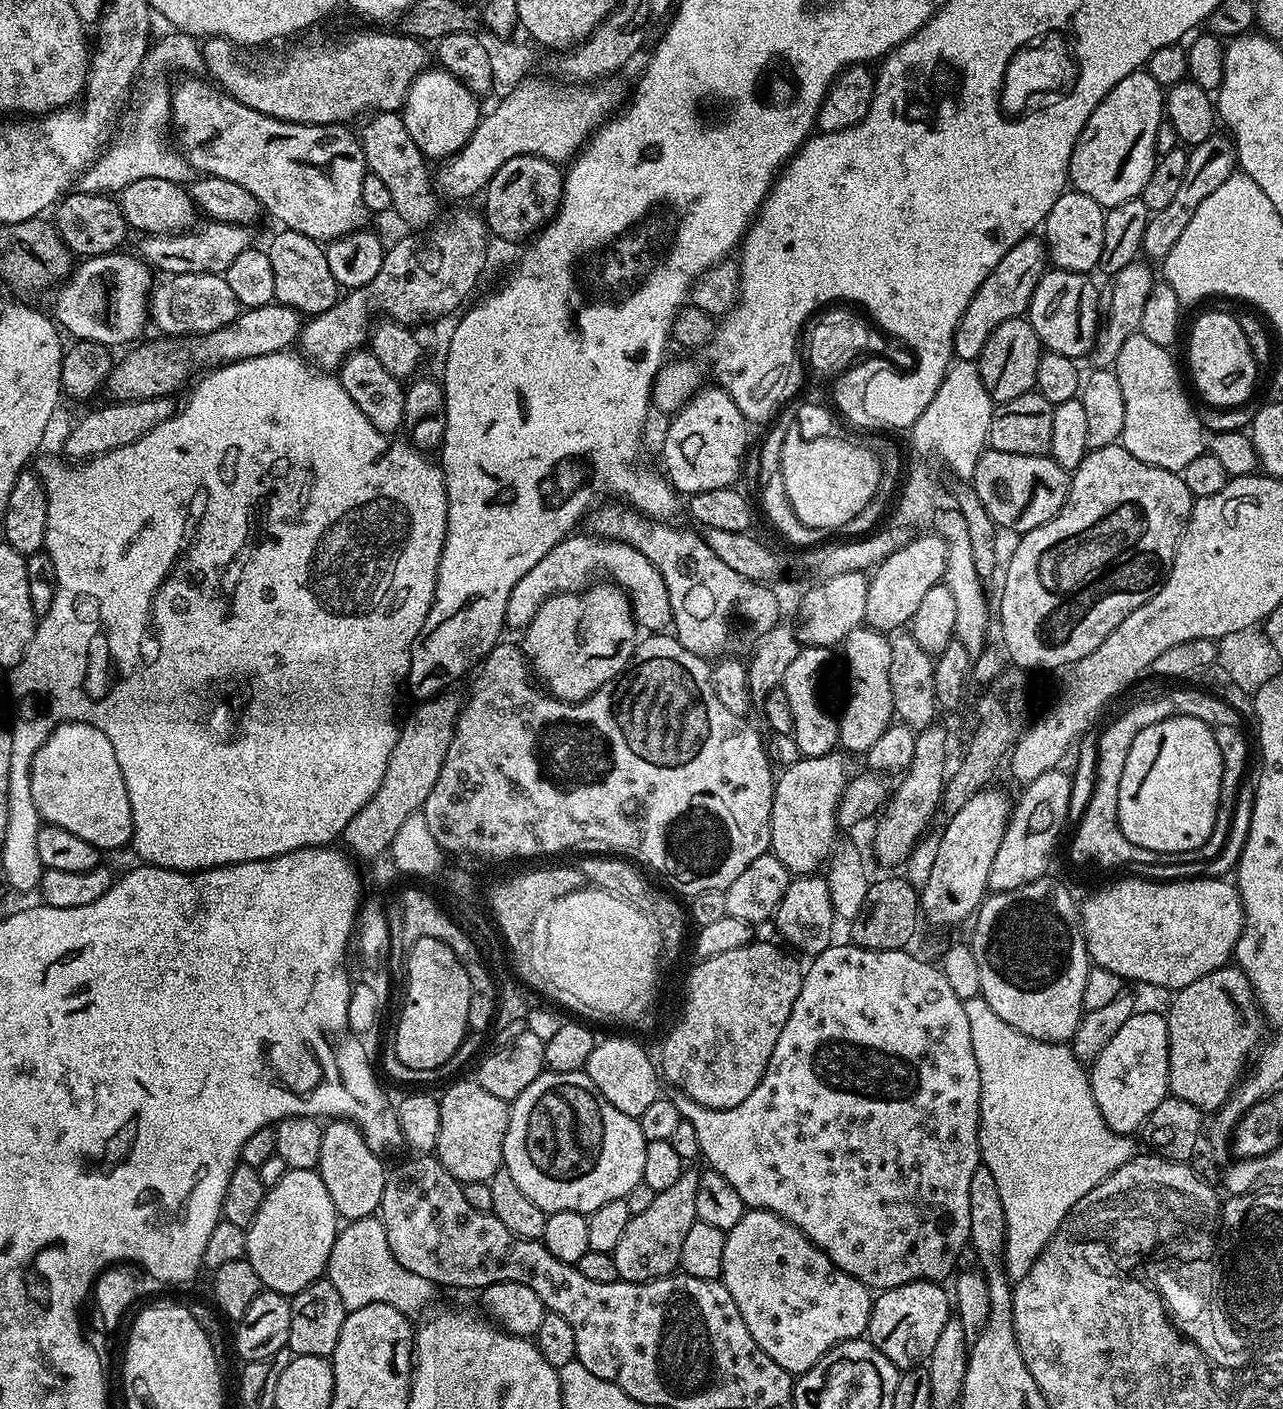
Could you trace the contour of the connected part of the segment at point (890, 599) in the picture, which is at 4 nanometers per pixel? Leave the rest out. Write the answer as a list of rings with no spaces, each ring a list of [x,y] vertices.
[[[913,535],[894,554],[890,554],[876,565],[868,582],[866,594],[866,614],[864,624],[877,632],[895,633],[903,629],[911,621],[914,610],[922,602],[922,597],[930,590],[930,586],[941,583],[947,566],[947,543],[941,535]]]

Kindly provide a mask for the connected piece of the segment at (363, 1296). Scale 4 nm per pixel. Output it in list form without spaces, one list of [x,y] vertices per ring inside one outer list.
[[[379,1215],[349,1220],[337,1231],[336,1241],[330,1250],[326,1278],[334,1290],[338,1290],[342,1306],[348,1312],[370,1306],[374,1302],[386,1302],[402,1313],[413,1314],[419,1308],[426,1307],[432,1295],[438,1292],[437,1285],[414,1274],[414,1270],[402,1266],[398,1258],[394,1258]]]

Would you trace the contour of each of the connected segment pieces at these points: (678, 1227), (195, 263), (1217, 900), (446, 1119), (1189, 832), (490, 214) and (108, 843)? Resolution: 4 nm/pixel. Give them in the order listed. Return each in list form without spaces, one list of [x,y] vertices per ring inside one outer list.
[[[685,1170],[674,1186],[656,1193],[654,1202],[642,1214],[630,1218],[622,1242],[618,1242],[611,1252],[621,1280],[643,1284],[645,1280],[660,1280],[663,1276],[673,1275],[680,1268],[682,1241],[686,1239],[686,1230],[690,1230],[697,1220],[694,1201],[699,1181],[695,1171]]]
[[[204,222],[186,232],[174,232],[162,236],[145,235],[141,239],[144,241],[140,244],[138,255],[157,273],[164,272],[160,274],[168,276],[202,274],[203,272],[222,274],[228,269],[230,262],[234,262],[234,258],[242,254],[242,250],[253,247],[254,240],[248,232],[251,231],[242,224]]]
[[[1129,875],[1126,880],[1116,880],[1105,888],[1100,888],[1085,904],[1081,903],[1078,908],[1078,923],[1080,931],[1084,933],[1084,941],[1088,947],[1089,961],[1097,968],[1110,970],[1110,974],[1118,974],[1121,981],[1137,980],[1140,984],[1153,984],[1156,988],[1172,988],[1179,990],[1190,986],[1190,982],[1198,982],[1198,978],[1206,978],[1214,970],[1225,967],[1233,959],[1236,951],[1236,943],[1242,934],[1244,925],[1244,907],[1240,901],[1240,891],[1235,883],[1228,878],[1219,879],[1189,879],[1174,880],[1168,883],[1160,883],[1156,880],[1141,879],[1139,876]]]
[[[472,1078],[450,1085],[439,1101],[442,1126],[434,1149],[436,1159],[463,1185],[491,1180],[504,1163],[509,1105],[502,1098],[494,1098],[494,1094],[482,1090],[482,1086]]]
[[[1175,716],[1166,718],[1166,722],[1152,723],[1138,734],[1138,738],[1134,738],[1134,746],[1130,746],[1130,754],[1126,754],[1122,783],[1118,785],[1118,822],[1122,834],[1154,854],[1194,851],[1202,846],[1214,830],[1223,769],[1215,731],[1206,722]]]
[[[515,156],[492,175],[482,193],[482,215],[493,237],[520,240],[545,227],[546,221],[557,211],[562,195],[562,172],[556,168],[559,167],[553,161],[541,156]]]
[[[69,722],[53,730],[34,754],[30,793],[43,823],[70,830],[70,834],[86,838],[90,846],[101,850],[127,849],[131,845],[130,794],[126,794],[126,782],[122,782],[110,738],[93,724]]]

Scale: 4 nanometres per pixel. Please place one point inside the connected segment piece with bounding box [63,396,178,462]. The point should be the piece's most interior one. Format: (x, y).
(104, 430)

